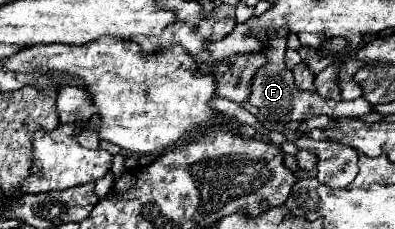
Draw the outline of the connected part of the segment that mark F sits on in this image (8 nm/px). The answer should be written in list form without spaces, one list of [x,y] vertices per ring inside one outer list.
[[[272,29],[270,35],[270,47],[266,49],[268,63],[264,69],[260,69],[254,75],[252,81],[252,93],[250,93],[250,103],[260,109],[260,113],[266,117],[268,123],[290,123],[290,121],[308,121],[316,115],[330,115],[330,117],[360,117],[372,111],[372,105],[364,99],[358,97],[354,101],[332,101],[332,99],[322,99],[316,93],[298,93],[294,89],[294,79],[292,73],[284,65],[284,53],[286,53],[286,29]]]

